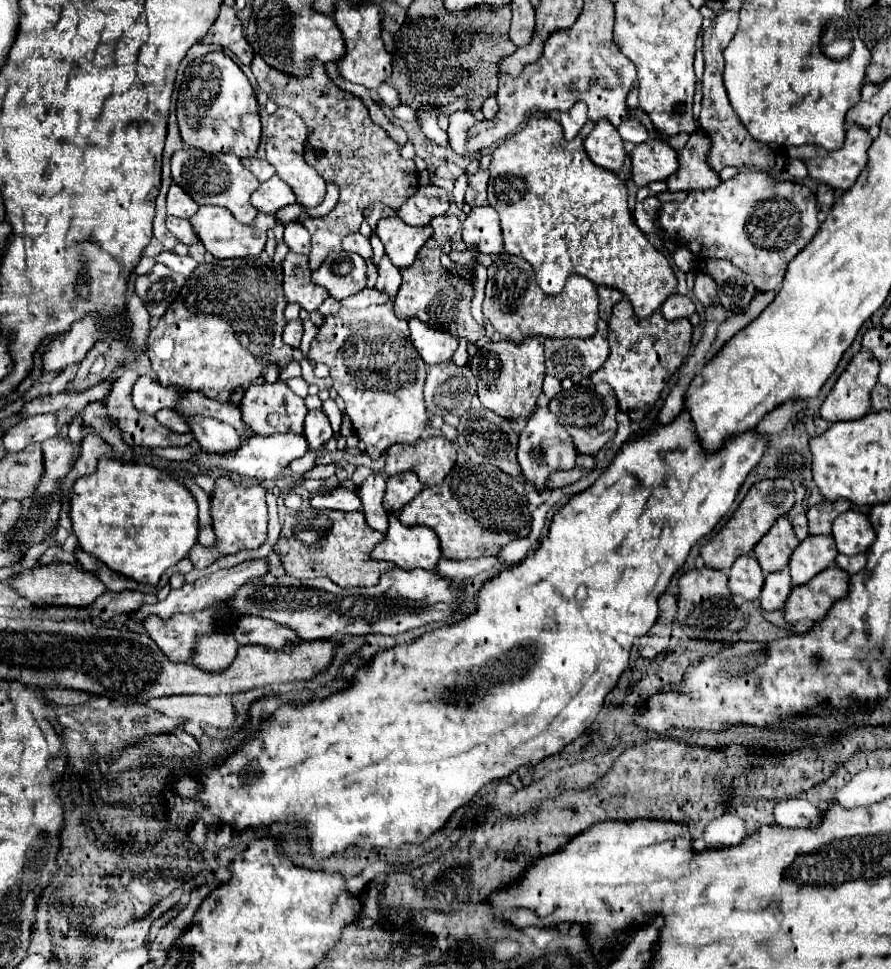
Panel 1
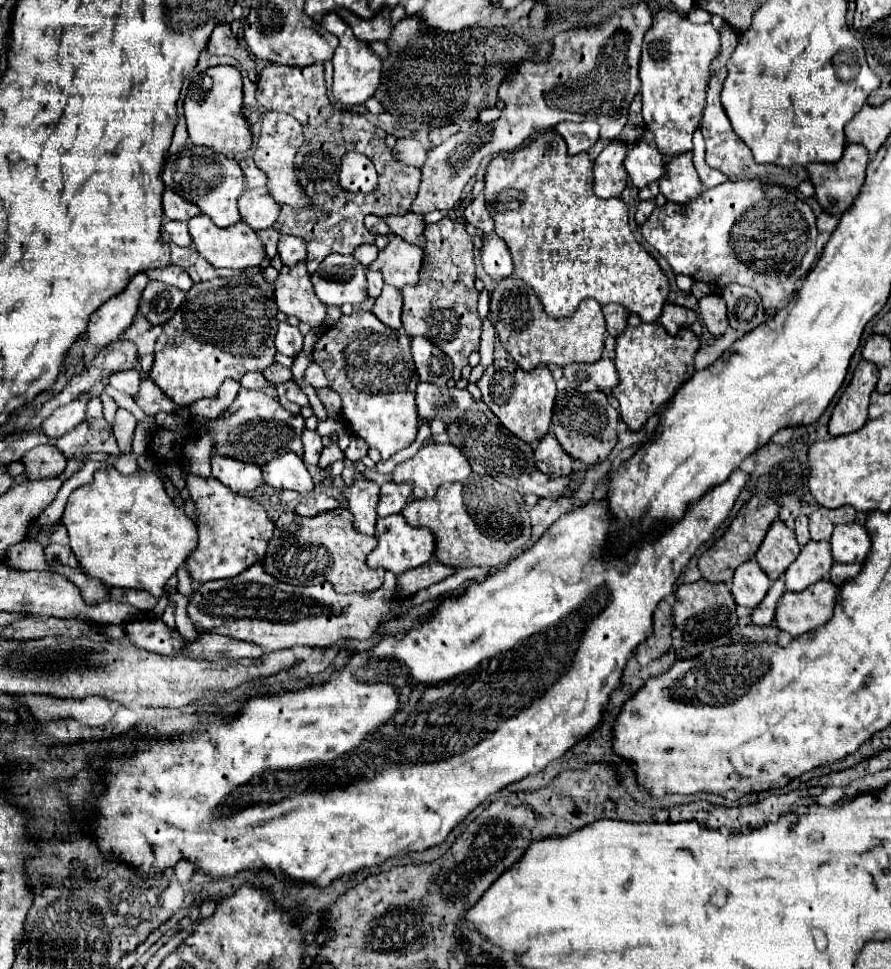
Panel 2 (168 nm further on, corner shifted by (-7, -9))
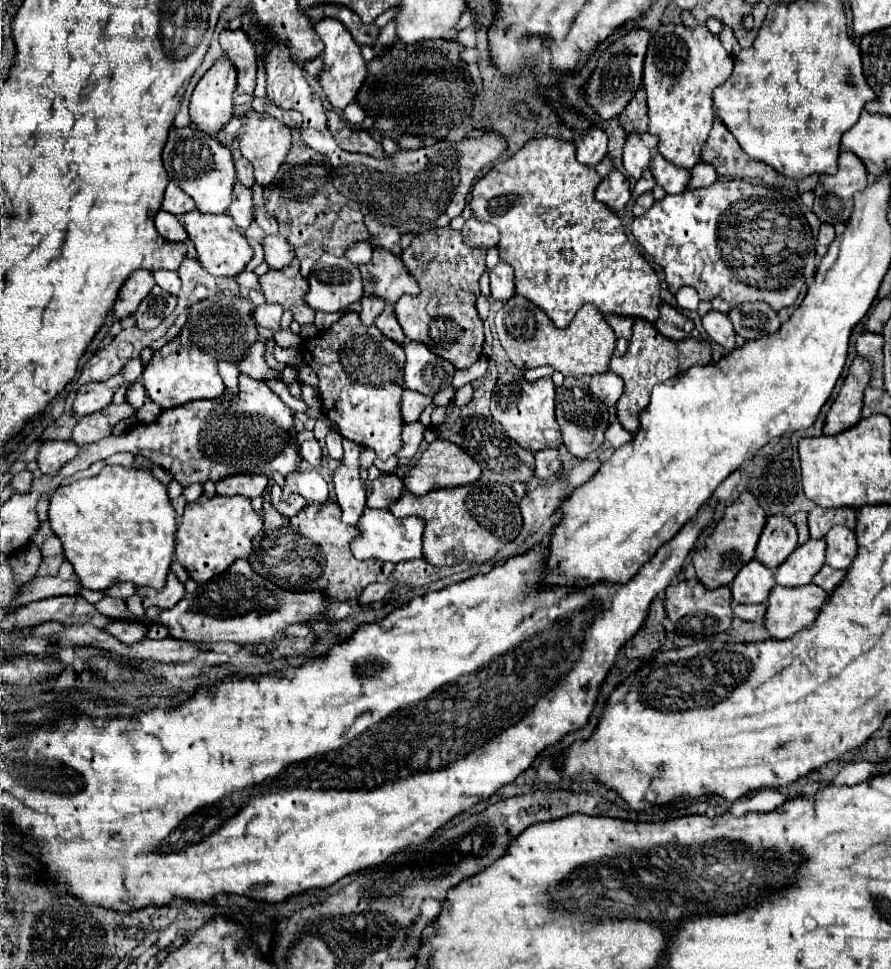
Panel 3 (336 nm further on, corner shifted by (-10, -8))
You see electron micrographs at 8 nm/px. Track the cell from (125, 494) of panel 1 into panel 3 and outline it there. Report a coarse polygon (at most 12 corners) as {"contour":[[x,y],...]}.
{"contour":[[148,471],[58,487],[48,519],[84,587],[162,589],[176,511]]}

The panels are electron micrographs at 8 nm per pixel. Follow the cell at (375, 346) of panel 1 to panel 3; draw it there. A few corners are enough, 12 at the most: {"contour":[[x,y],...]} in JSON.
{"contour":[[360,313],[302,343],[322,411],[402,449],[404,347]]}

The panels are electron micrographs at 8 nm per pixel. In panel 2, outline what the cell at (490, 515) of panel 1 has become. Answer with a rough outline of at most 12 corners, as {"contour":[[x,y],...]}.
{"contour":[[491,476],[409,500],[451,568],[501,570],[531,546],[523,496]]}

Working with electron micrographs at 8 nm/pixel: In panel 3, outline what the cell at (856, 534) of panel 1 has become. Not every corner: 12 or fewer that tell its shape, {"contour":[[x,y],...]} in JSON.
{"contour":[[836,525],[826,535],[826,563],[848,569],[858,555],[852,529]]}

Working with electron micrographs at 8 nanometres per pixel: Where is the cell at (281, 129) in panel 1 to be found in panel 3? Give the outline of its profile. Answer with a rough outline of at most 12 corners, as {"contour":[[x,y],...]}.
{"contour":[[252,111],[240,151],[266,189],[290,153],[290,123]]}

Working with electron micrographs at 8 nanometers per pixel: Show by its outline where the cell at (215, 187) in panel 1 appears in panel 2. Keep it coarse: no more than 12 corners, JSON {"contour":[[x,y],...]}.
{"contour":[[207,146],[167,154],[163,182],[217,226],[239,222],[245,180]]}

